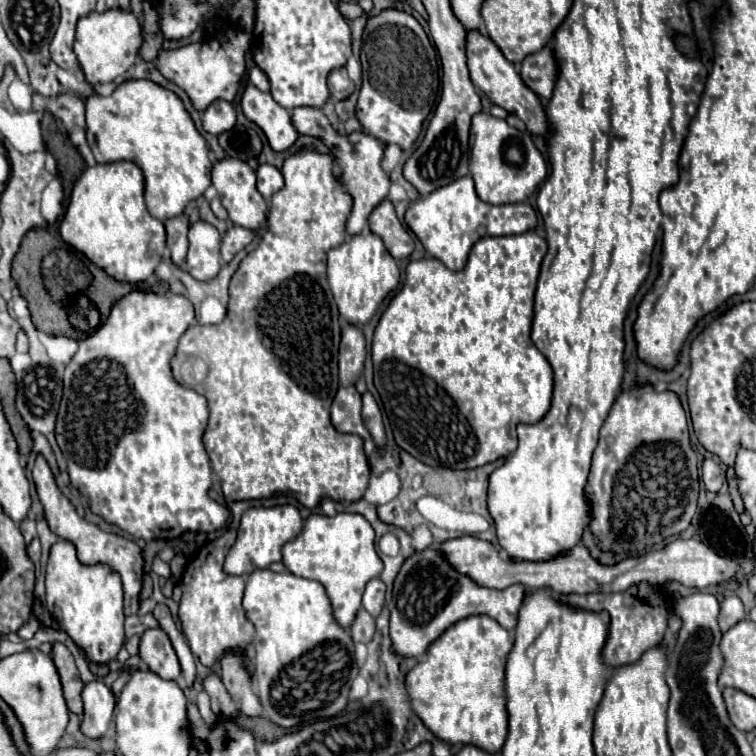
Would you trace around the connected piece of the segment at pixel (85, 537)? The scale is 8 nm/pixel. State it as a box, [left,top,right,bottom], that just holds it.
[32,454,144,616]

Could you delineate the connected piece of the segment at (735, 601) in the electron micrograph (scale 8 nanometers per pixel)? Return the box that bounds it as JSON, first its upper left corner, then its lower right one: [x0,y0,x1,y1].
[720,596,746,632]

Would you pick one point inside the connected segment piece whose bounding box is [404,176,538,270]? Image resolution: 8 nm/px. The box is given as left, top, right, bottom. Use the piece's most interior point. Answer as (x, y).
(447, 222)

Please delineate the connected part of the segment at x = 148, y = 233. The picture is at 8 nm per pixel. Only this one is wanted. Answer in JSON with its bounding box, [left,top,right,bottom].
[60,160,166,284]

